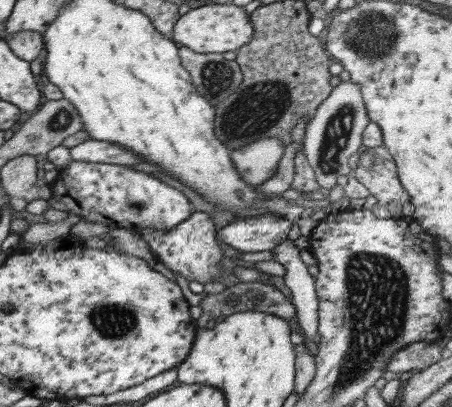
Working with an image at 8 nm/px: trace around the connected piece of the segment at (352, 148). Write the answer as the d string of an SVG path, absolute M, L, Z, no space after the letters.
M351 80L338 82L305 125L302 152L319 188L330 190L337 177L353 175L347 160L362 149L362 131L370 122L361 94L358 85Z

